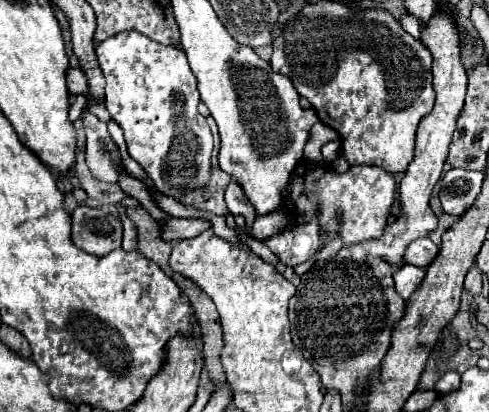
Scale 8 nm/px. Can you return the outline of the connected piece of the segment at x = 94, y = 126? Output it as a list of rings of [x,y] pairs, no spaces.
[[[81,114],[87,132],[87,166],[99,182],[117,184],[123,174],[131,176],[123,164],[119,146],[111,138],[107,124],[93,114]]]

